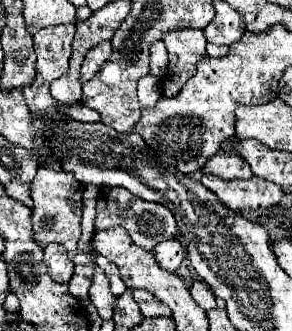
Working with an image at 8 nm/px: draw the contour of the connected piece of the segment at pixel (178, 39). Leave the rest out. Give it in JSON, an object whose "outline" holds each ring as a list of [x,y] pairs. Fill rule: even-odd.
{"outline":[[[172,29],[164,33],[170,63],[162,75],[162,93],[166,97],[176,97],[190,75],[196,73],[196,65],[206,57],[206,37],[200,29]]]}

